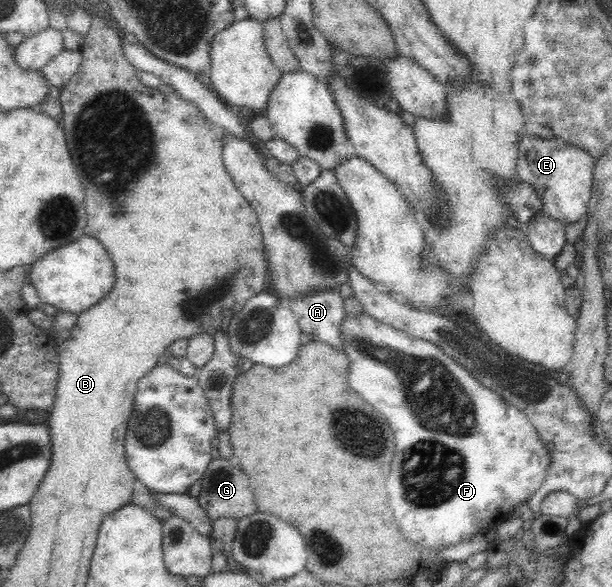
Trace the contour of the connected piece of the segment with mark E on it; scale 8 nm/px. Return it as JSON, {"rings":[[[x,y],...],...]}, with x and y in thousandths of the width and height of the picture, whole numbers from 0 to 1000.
{"rings":[[[851,225],[845,288],[850,310],[866,317],[884,339],[891,365],[922,383],[956,373],[971,307],[971,273],[958,256],[931,249],[915,235],[884,237]]]}

